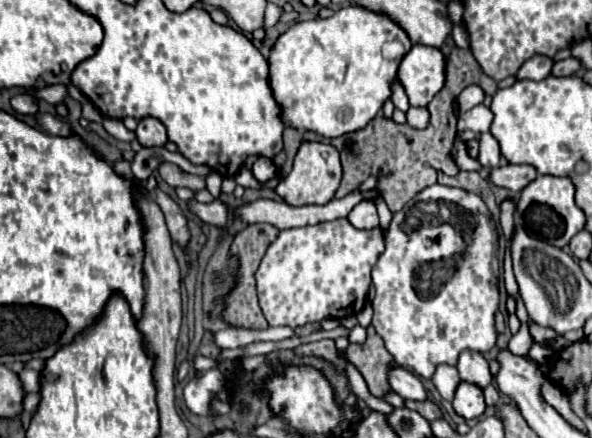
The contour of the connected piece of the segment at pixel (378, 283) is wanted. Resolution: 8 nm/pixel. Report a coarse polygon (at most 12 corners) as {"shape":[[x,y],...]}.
{"shape":[[432,185],[372,269],[372,325],[432,379],[488,353],[498,231],[476,193]]}

